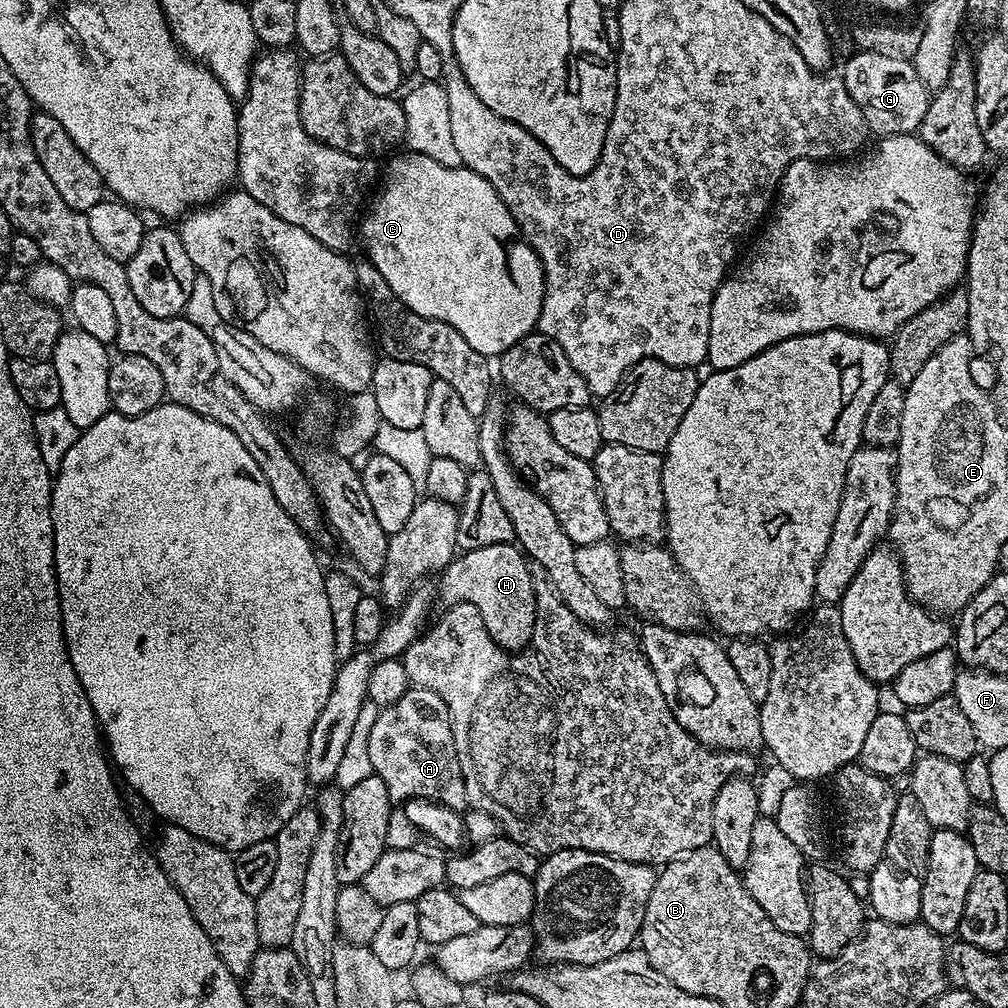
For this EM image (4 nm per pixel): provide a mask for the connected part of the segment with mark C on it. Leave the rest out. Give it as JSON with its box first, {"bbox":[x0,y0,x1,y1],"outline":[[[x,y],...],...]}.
{"bbox":[359,150,544,358],"outline":[[[411,150],[403,151],[397,151],[391,157],[393,160],[382,168],[384,185],[381,186],[380,193],[377,194],[376,201],[373,202],[372,209],[364,220],[364,225],[362,225],[363,220],[359,225],[359,235],[360,232],[364,235],[364,248],[368,251],[365,252],[367,259],[371,260],[378,274],[386,278],[386,286],[390,286],[390,290],[394,290],[396,297],[414,314],[422,318],[434,318],[438,322],[446,322],[454,326],[454,330],[458,330],[458,334],[462,334],[462,338],[466,338],[466,342],[470,342],[470,346],[474,346],[478,354],[482,354],[485,358],[498,358],[503,352],[510,350],[510,346],[517,344],[524,336],[529,336],[536,328],[544,301],[544,267],[540,265],[538,254],[520,233],[520,228],[514,222],[506,202],[502,202],[498,190],[494,190],[494,186],[490,186],[490,182],[486,182],[482,174],[474,174],[474,170],[463,166],[458,168],[442,166],[442,162],[434,162],[434,158],[426,154],[418,154]]]}

